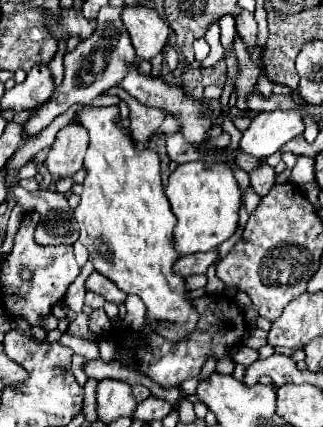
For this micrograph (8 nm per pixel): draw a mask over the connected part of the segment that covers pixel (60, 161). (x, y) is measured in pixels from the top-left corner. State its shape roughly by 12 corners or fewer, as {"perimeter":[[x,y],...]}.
{"perimeter":[[72,123],[44,161],[52,179],[82,169],[88,133]]}

